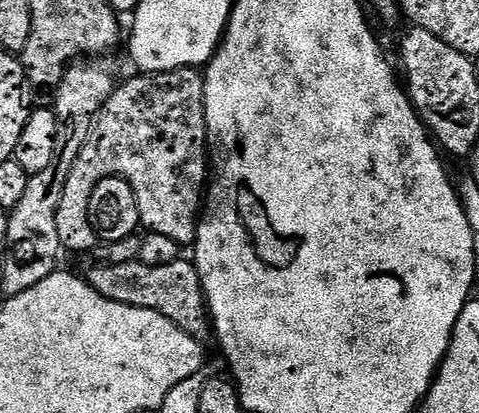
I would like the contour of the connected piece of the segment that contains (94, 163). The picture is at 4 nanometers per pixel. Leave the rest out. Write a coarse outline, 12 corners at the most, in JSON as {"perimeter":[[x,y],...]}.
{"perimeter":[[135,74],[95,117],[57,210],[129,182],[146,231],[194,245],[209,176],[203,77]]}

